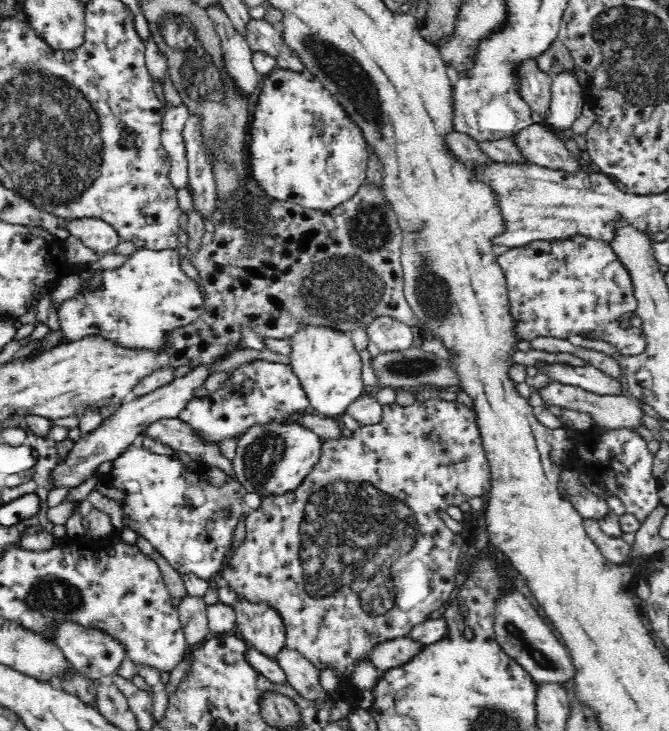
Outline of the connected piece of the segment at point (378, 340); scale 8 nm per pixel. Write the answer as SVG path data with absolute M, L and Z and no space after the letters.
M386 314L374 318L367 326L369 339L381 353L403 353L412 348L414 334L412 326Z

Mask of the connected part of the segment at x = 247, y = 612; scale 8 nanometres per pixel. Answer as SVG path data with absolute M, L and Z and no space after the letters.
M242 600L235 604L234 609L237 612L237 626L243 638L261 655L277 661L279 654L287 647L285 624L280 615L266 605L251 605Z

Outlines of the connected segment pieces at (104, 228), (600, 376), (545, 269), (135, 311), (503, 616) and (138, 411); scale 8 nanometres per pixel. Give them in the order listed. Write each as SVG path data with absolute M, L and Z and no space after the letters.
M88 216L59 219L57 226L59 230L66 230L69 235L80 239L85 246L100 255L114 252L122 244L120 232L116 231L112 223L104 221L103 218Z
M539 364L542 374L546 374L555 382L579 386L584 390L596 394L610 394L620 396L624 394L624 382L620 378L614 378L594 366L570 366L567 364L543 365Z
M575 238L574 241L570 242L532 242L531 245L524 248L503 250L502 256L500 257L500 264L503 264L504 273L507 276L508 295L512 298L512 307L515 308L515 318L519 321L519 330L523 335L523 340L531 341L537 336L554 336L556 338L566 339L568 334L576 334L580 330L592 330L594 327L596 331L606 329L604 337L606 337L607 342L614 345L622 355L637 355L644 352L646 341L642 327L636 325L624 328L623 326L619 326L616 321L626 312L635 312L637 310L637 301L630 274L622 265L618 256L613 252L611 246L605 245L604 242L586 241L584 238Z
M138 249L126 263L116 270L105 270L102 278L84 281L82 290L70 300L64 300L58 309L60 342L71 343L96 337L107 344L125 352L152 353L152 356L166 356L174 345L174 336L180 329L187 328L197 318L203 316L204 300L201 297L198 284L188 278L179 266L179 252L174 249L147 250Z
M519 591L512 593L499 606L495 633L504 652L515 658L536 682L558 683L569 687L574 680L577 668L569 648L560 642L560 638L556 638L550 624L546 624L538 610Z
M241 342L232 343L234 348L230 348L230 352L226 352L223 356L218 356L213 362L199 365L191 370L187 376L176 378L170 384L161 386L148 394L136 397L128 403L120 404L116 408L114 414L103 420L103 423L91 433L84 433L82 438L75 442L73 449L68 457L63 460L63 464L56 470L55 478L58 479L58 486L76 486L80 485L84 479L95 475L95 468L98 464L106 460L115 460L130 446L140 442L145 430L157 420L161 418L174 418L182 413L187 405L196 398L196 390L202 388L206 384L206 380L214 373L214 366L221 360L227 359L232 353L244 348Z

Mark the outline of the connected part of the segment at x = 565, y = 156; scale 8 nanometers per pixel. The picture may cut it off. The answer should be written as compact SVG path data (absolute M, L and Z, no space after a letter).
M534 123L512 139L534 164L570 174L584 170L578 159L570 154L564 141L543 124Z

